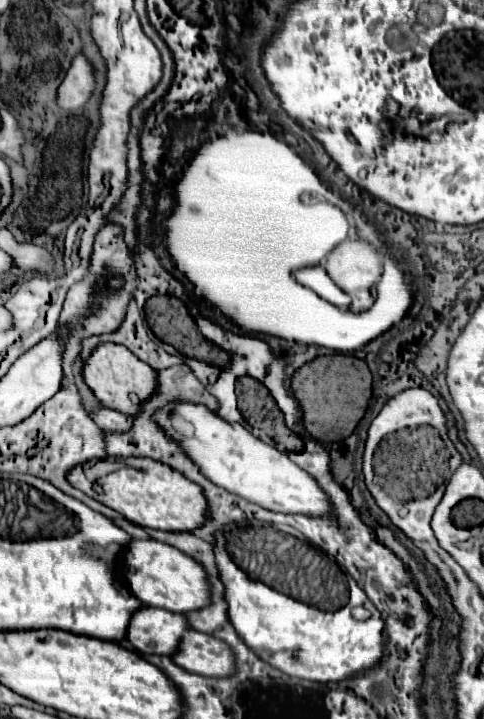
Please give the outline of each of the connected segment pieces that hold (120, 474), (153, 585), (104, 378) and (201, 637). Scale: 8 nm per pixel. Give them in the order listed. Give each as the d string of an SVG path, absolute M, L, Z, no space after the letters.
M107 457L101 461L101 465L107 465L107 473L91 479L91 469L99 461L89 461L87 465L81 465L79 469L73 469L69 473L71 485L81 489L85 495L97 499L99 503L119 511L129 521L149 527L149 529L161 529L161 531L195 531L203 527L209 521L209 503L203 495L203 489L183 477L183 473L167 467L165 463L153 461L153 459L141 459L141 457Z
M133 539L131 547L125 551L127 563L127 587L135 597L141 597L143 605L159 607L171 613L191 613L201 611L203 607L211 605L211 585L207 569L195 561L193 557L185 555L183 551L161 543L161 541L139 541Z
M101 343L85 363L83 375L85 383L91 387L91 391L105 407L121 411L129 417L139 415L139 403L149 401L155 395L157 387L157 371L141 359L137 359L125 345L115 343Z
M191 631L191 641L187 641L187 649L183 649L179 657L171 659L179 667L205 677L223 679L237 673L233 649L225 641L199 631Z

